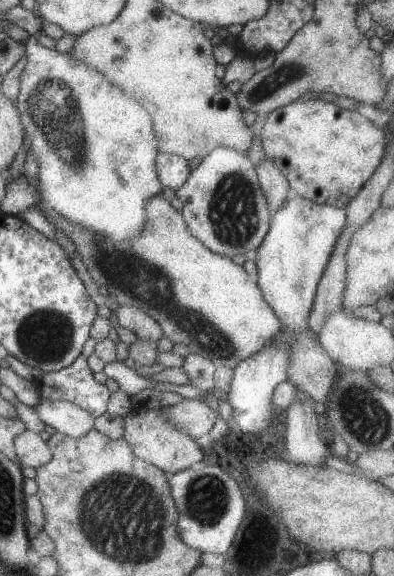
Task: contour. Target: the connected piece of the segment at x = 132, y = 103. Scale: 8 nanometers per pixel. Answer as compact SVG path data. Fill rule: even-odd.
M29 35L23 44L27 63L20 76L16 108L19 121L23 126L23 131L29 135L29 150L33 152L38 165L38 190L40 191L42 202L57 215L61 216L64 221L69 220L73 222L74 225L84 227L93 234L101 234L102 237L107 238L109 242L120 242L132 239L135 234L138 234L145 227L145 202L152 195L161 193L163 190L154 166L154 159L158 151L156 149L156 139L151 129L152 121L148 111L145 111L145 108L140 103L137 103L137 100L125 95L117 86L111 85L105 77L103 77L103 74L96 72L93 68L86 66L79 60L73 59L68 53L43 47L36 40L35 35Z

